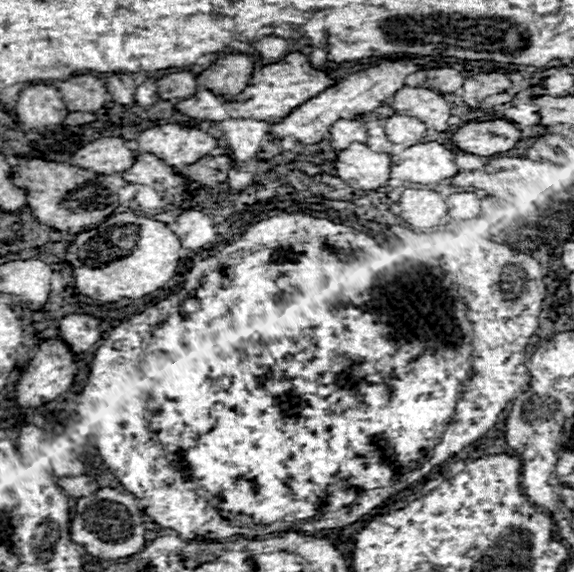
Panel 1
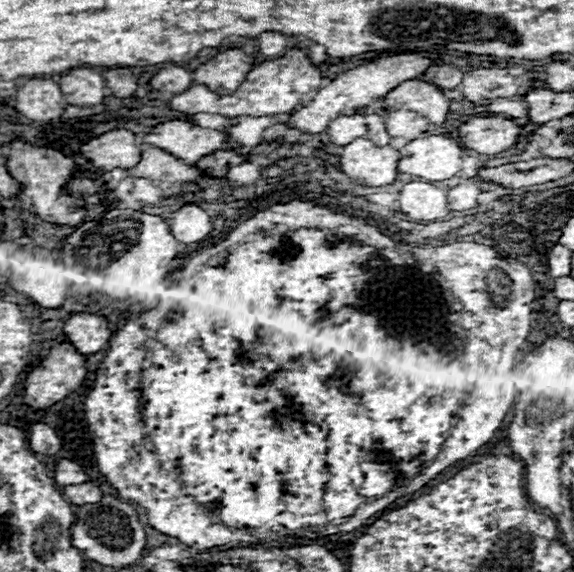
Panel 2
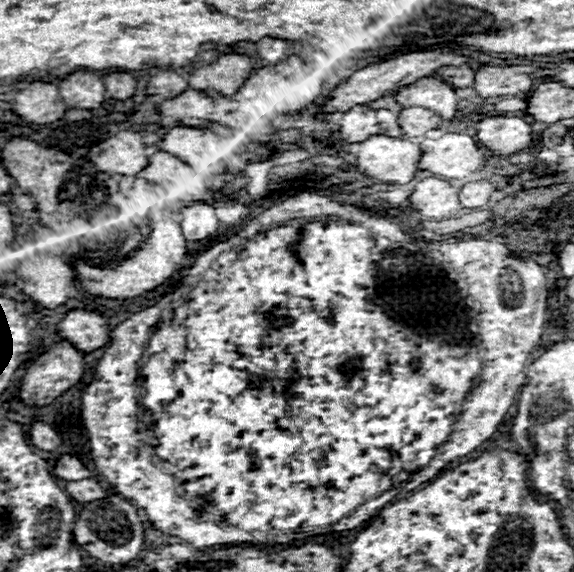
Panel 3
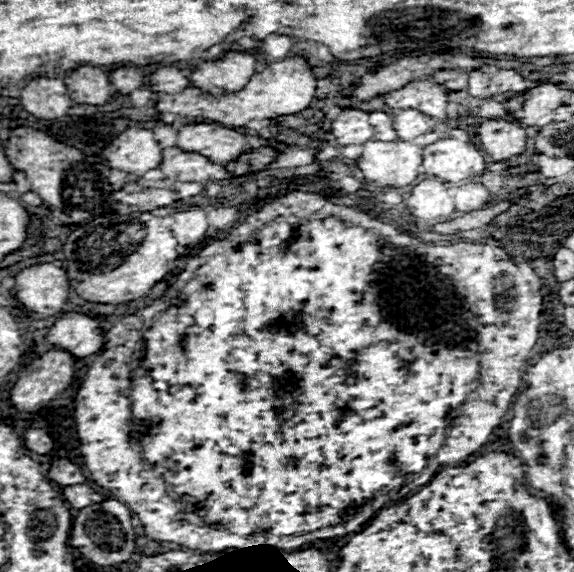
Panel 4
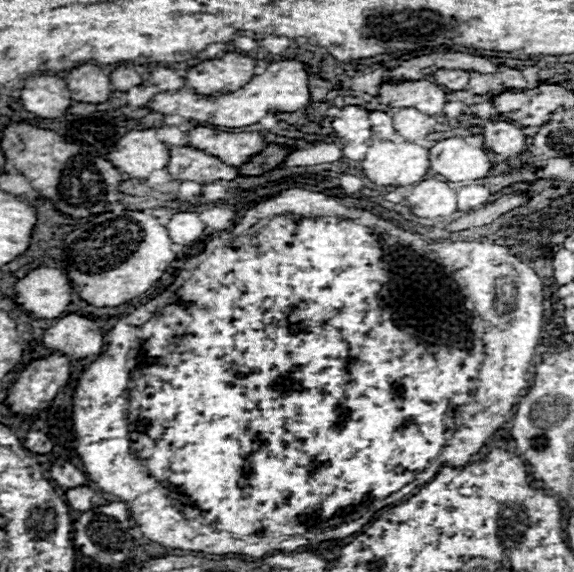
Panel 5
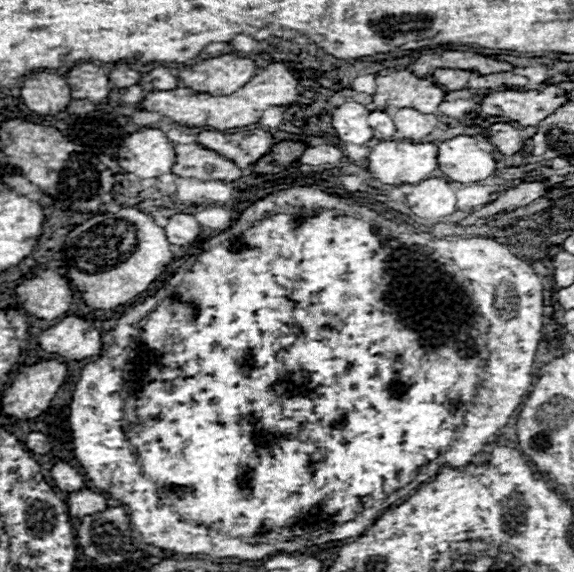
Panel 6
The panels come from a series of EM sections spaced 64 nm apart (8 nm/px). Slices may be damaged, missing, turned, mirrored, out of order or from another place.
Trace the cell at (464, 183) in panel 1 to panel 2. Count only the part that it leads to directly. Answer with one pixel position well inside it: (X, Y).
(538, 172)

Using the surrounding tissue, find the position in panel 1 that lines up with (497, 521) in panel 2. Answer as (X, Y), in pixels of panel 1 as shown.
(497, 516)

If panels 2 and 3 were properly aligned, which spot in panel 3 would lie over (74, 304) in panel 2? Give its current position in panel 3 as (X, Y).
(74, 301)

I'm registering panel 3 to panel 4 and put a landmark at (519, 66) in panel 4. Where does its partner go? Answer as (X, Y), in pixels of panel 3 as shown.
(525, 63)

